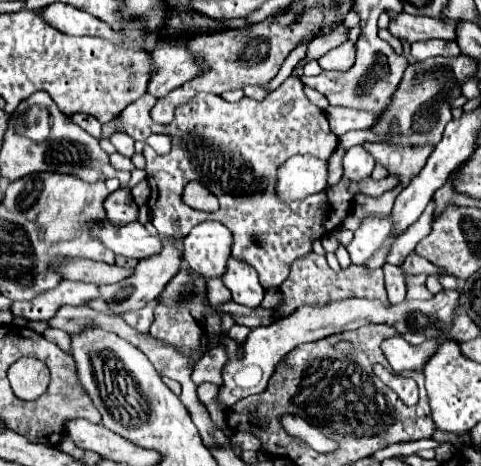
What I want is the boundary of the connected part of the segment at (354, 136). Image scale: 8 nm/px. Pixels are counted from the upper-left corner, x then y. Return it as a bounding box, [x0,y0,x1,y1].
[338,129,381,150]

